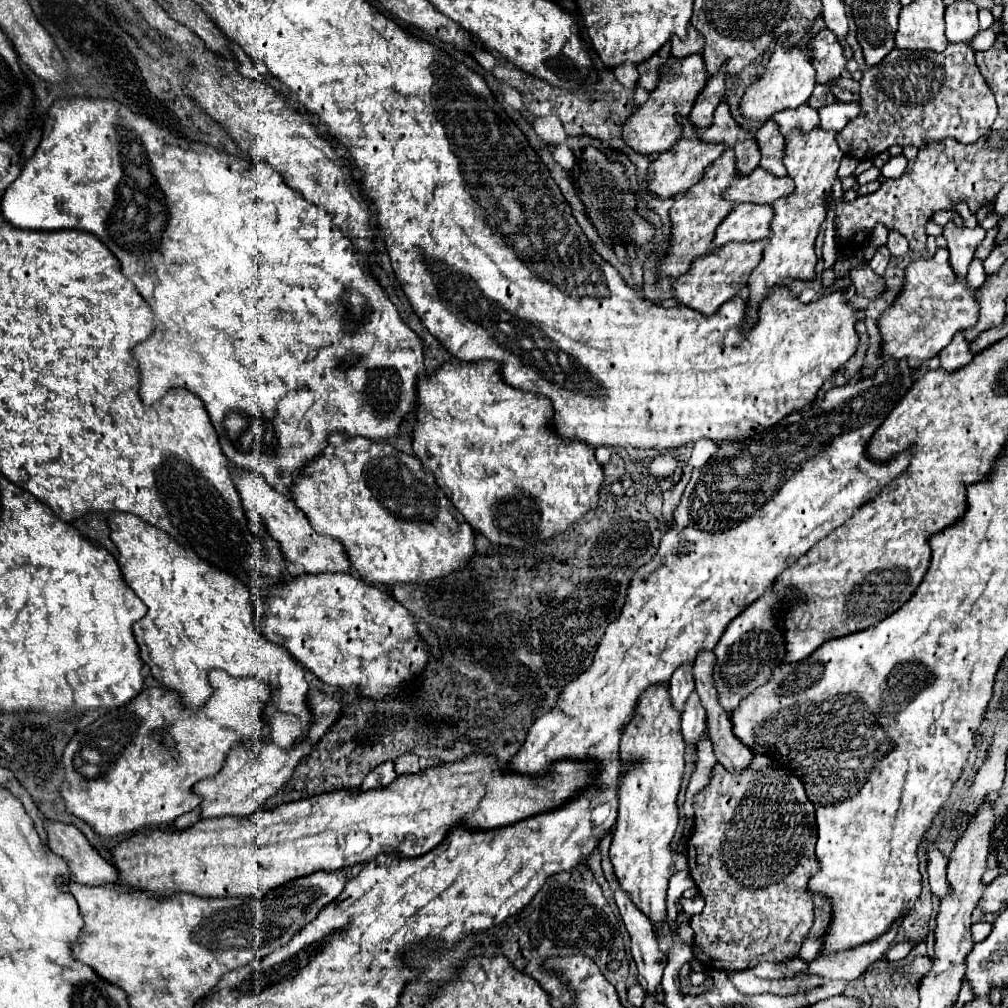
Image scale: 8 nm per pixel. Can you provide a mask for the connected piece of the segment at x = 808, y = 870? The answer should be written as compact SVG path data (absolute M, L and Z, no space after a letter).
M756 754L754 756L754 764L750 764L750 768L746 772L742 772L742 776L730 776L730 772L726 772L720 764L714 766L712 772L712 780L710 786L706 786L694 800L694 816L696 816L696 832L692 834L692 838L688 840L688 864L690 864L690 876L694 878L700 894L706 900L706 906L702 910L702 914L690 918L690 926L694 930L694 956L696 960L706 966L708 970L748 970L754 968L760 962L784 962L784 960L792 960L798 956L798 948L802 944L802 936L806 936L806 932L810 930L810 924L814 920L812 914L812 900L810 900L810 892L808 892L808 880L810 876L814 876L820 870L820 862L814 854L814 846L816 846L816 820L814 820L814 806L808 800L802 782L796 778L794 772L778 766L772 758L764 756L764 754Z

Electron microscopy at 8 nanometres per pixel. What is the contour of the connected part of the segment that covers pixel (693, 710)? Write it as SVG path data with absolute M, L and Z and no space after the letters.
M692 692L684 704L684 712L682 712L682 736L686 742L696 744L698 736L702 736L704 728L704 720L706 720L706 712L700 704L700 698L696 692Z

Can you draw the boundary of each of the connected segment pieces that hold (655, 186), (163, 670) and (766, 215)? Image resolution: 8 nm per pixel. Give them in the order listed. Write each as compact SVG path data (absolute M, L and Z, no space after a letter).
M678 116L680 124L682 124L682 138L678 140L678 144L674 144L674 148L670 148L670 152L664 152L662 156L656 156L652 160L652 164L648 166L648 174L646 174L646 192L658 198L674 198L678 194L688 192L690 186L694 186L700 178L702 172L708 164L712 164L718 156L722 156L724 148L722 144L702 144L698 140L698 130L688 122L688 118Z
M110 512L108 514L110 540L118 548L118 564L122 570L122 580L126 586L134 590L134 594L146 604L148 612L140 618L134 628L134 638L140 648L140 658L150 666L152 676L168 690L178 690L182 694L182 702L190 708L200 708L210 698L208 672L214 668L226 670L230 676L258 676L272 686L270 702L264 706L264 720L270 728L268 738L276 742L280 748L290 748L298 742L304 742L306 728L310 726L310 708L306 704L308 682L304 680L302 666L286 652L286 648L264 640L254 630L254 602L242 580L230 576L228 572L212 566L192 552L192 548L184 548L182 544L168 536L164 530L146 524L142 518L134 514Z
M738 204L720 222L714 234L714 246L720 248L728 242L756 242L768 238L772 208L762 204Z

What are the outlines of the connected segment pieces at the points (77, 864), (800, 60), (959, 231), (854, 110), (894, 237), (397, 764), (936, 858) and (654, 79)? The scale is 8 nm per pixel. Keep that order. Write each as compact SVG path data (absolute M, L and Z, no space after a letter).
M46 820L48 846L62 856L70 868L70 882L100 886L116 882L114 866L110 866L86 840L86 836L72 824Z
M782 36L782 40L778 40L770 62L766 64L764 72L760 74L760 78L750 84L740 100L740 114L746 120L752 122L766 122L770 120L776 112L786 110L786 108L798 108L802 104L808 102L816 80L814 80L814 68L810 64L810 56L806 56L806 48L784 48L782 42L788 36Z
M952 222L944 226L944 238L948 242L948 252L950 252L950 268L958 278L964 278L968 272L968 264L974 258L974 250L980 246L984 240L986 230L976 226L976 228L956 228Z
M834 102L832 106L818 110L820 128L840 132L848 124L848 120L858 116L858 112L860 112L860 104L836 104Z
M890 232L886 248L890 250L892 256L904 256L904 254L908 254L908 250L910 250L908 244L906 244L906 240L904 240L902 234L898 234L898 232Z
M402 754L394 760L394 770L396 774L406 774L406 772L418 772L420 766L418 766L418 756L414 754Z
M930 844L926 850L926 870L928 870L928 880L930 880L930 890L938 898L946 896L948 892L946 866L948 866L948 858L940 854L936 844Z
M670 44L662 46L650 60L638 64L638 86L644 90L652 90L658 84L658 68L670 58Z

